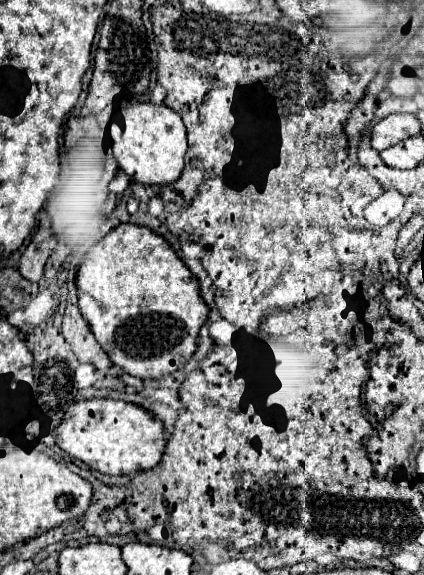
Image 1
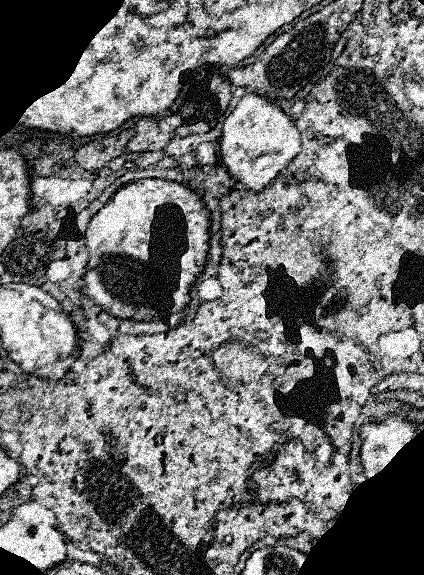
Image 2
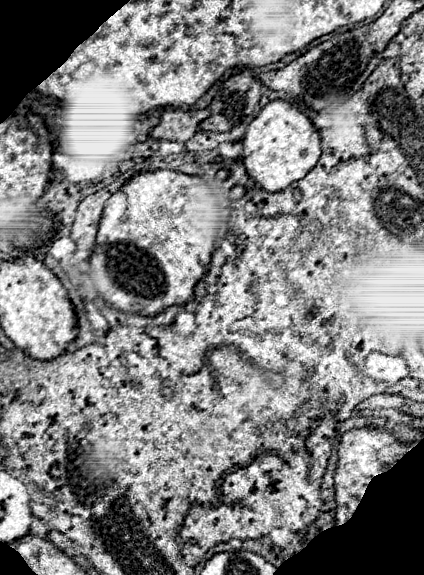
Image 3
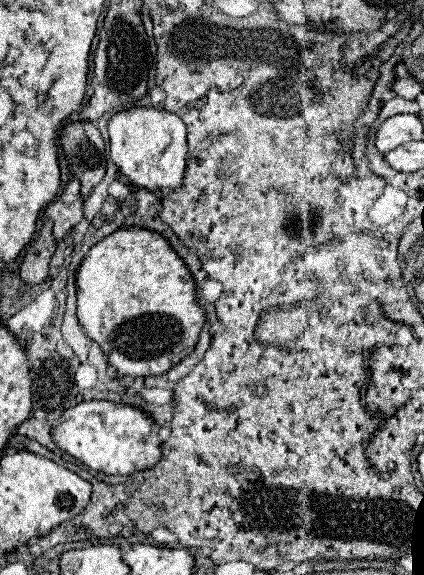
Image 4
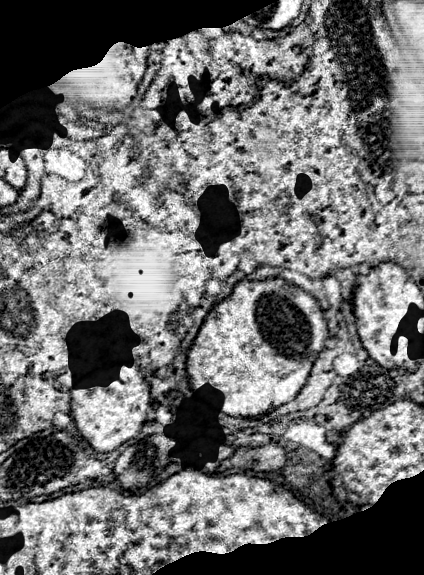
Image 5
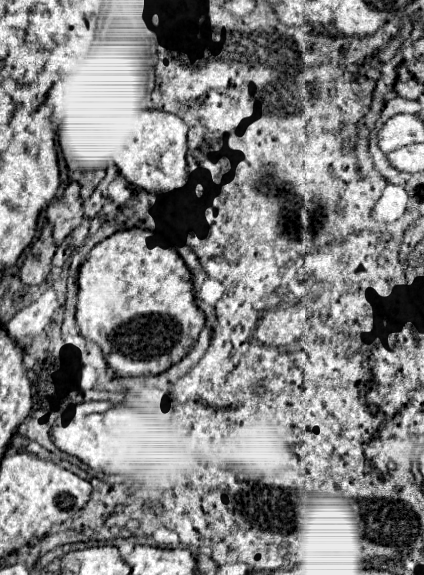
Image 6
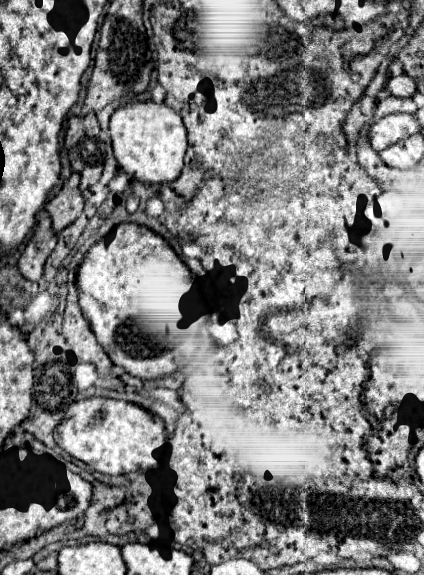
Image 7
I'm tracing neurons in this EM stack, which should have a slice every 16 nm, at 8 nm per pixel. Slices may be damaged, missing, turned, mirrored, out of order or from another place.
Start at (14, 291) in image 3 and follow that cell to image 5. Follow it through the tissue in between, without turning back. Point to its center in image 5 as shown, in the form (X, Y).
(390, 315)

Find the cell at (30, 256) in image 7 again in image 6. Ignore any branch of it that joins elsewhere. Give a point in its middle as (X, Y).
(38, 264)

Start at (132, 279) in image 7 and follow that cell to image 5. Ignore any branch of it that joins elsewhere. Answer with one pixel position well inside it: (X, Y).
(253, 352)

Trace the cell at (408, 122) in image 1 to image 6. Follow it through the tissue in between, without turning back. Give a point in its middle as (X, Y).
(402, 130)

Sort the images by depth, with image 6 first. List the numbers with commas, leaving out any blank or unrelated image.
6, 2, 4, 5, 3, 1, 7

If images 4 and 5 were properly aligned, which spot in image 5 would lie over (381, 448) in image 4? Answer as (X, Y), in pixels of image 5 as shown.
(285, 66)

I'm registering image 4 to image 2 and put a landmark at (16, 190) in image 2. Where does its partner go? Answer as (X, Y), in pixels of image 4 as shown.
(1, 345)

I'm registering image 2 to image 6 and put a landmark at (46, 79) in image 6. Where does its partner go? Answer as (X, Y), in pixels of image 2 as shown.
(226, 21)

